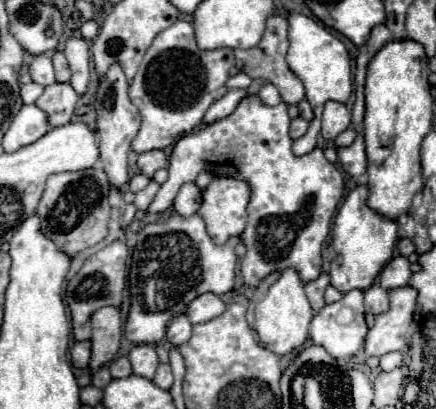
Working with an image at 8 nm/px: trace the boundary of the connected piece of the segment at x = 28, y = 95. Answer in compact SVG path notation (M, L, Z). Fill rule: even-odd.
M29 82L29 84L23 84L23 86L21 86L21 98L23 98L23 104L33 104L41 94L43 94L43 86L41 86L41 84Z

